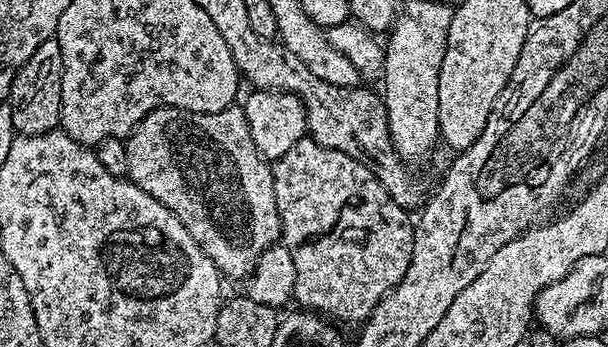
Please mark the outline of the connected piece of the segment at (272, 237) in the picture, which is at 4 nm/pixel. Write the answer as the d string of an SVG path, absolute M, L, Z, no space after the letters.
M240 104L214 113L156 109L134 127L125 146L128 180L177 216L222 278L248 278L263 251L281 241L273 167L255 147Z

